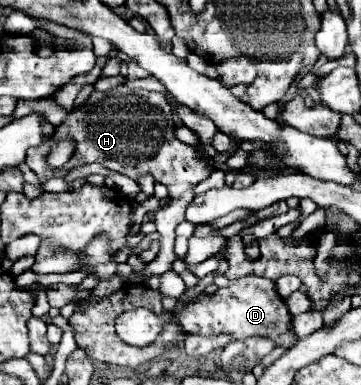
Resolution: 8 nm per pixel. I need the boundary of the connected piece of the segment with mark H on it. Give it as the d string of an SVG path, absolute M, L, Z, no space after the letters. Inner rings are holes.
M151 104L149 110L115 110L115 108L95 108L95 110L75 110L71 112L61 126L55 128L53 136L47 138L43 144L39 144L39 148L29 148L27 150L27 166L37 174L39 182L45 182L49 178L57 178L63 176L63 168L61 170L53 170L47 164L47 154L51 152L53 144L65 138L71 138L77 148L75 154L71 156L71 160L65 164L67 170L71 168L79 168L83 164L91 164L91 162L99 162L105 168L107 166L123 166L131 164L131 160L135 160L135 172L127 172L129 178L137 180L143 174L153 174L157 182L165 184L169 188L169 204L154 214L155 226L157 232L161 234L161 250L157 254L157 258L149 264L145 264L145 270L133 270L133 282L141 284L151 276L161 276L163 272L167 272L171 268L171 264L175 262L175 252L173 252L173 242L175 242L175 228L185 220L185 211L187 206L193 200L193 188L205 180L215 168L207 162L205 154L189 144L183 144L175 138L173 128L167 126L163 128L163 136L157 136L157 126L141 126L141 124L127 124L127 122L161 122L159 118L159 110L163 104ZM101 116L101 118L99 118ZM197 170L201 170L201 180L197 180Z

